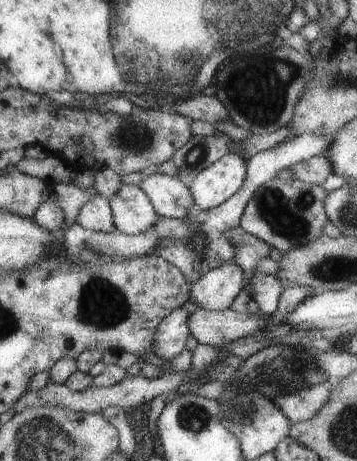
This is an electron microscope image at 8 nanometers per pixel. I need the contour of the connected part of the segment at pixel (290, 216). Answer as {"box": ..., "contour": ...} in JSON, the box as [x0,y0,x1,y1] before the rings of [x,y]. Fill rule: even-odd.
{"box":[240,176,330,254],"contour":[[[275,176],[265,181],[249,199],[240,225],[247,233],[269,243],[283,254],[299,245],[307,245],[323,234],[323,228],[330,220],[324,208],[327,194],[321,184],[311,185],[295,178],[283,181]]]}

